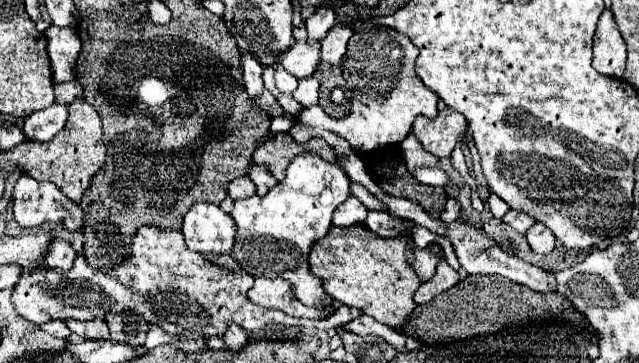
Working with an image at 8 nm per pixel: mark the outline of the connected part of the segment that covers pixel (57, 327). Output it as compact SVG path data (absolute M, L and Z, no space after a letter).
M48 322L48 324L42 324L40 328L46 330L48 334L52 334L52 336L56 336L56 338L64 338L64 340L68 340L70 334L72 334L64 322Z

